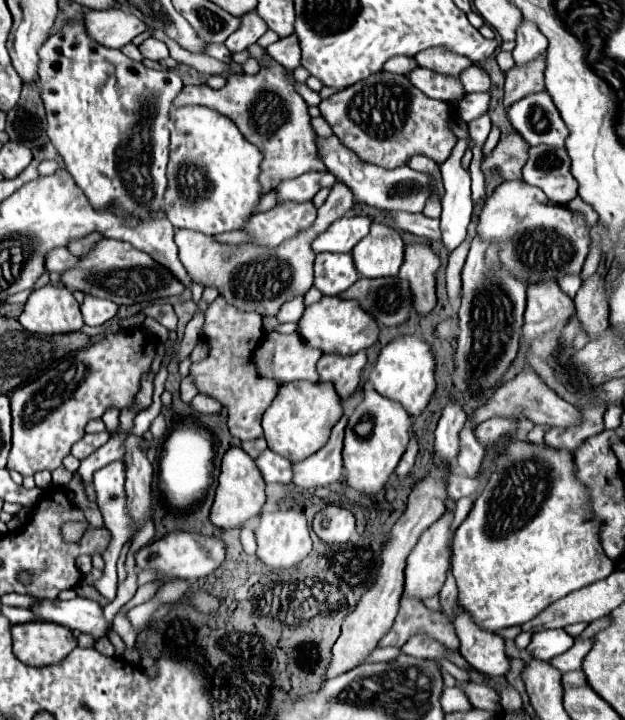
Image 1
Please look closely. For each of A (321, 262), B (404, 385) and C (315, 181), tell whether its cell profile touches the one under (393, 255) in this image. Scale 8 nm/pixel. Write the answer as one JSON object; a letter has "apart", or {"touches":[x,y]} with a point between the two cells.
{"A":{"touches":[355,265]},"B":"apart","C":"apart"}

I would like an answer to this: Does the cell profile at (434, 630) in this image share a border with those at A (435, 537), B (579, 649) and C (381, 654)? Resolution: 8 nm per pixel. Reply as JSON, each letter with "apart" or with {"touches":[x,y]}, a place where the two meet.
{"A":{"touches":[413,596]},"B":"apart","C":{"touches":[389,645]}}

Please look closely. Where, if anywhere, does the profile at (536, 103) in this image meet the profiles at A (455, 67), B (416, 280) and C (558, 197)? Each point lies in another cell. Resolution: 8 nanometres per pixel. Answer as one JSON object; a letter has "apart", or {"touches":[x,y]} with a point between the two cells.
{"A":"apart","B":"apart","C":{"touches":[548,146]}}

